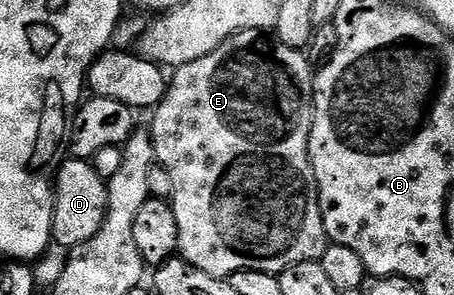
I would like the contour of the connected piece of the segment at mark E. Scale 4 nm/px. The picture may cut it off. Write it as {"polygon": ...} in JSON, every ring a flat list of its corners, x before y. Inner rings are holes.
{"polygon":[[249,29,243,33,237,33,228,38,224,43,220,43,220,47,216,47,216,51,212,51,208,55,204,55,204,59,196,59,196,63,188,63,184,67,173,70,172,76,169,78,166,94,164,99,153,110,154,122,148,125,150,134,150,142,154,144,154,160,159,166,166,168,166,173,170,176,170,181,174,184,174,197,172,196,172,204,174,214,176,215,176,227,178,228,178,253,183,261,187,261,192,267,196,267,200,271,204,271,213,277,229,279,233,273,240,271,264,271,265,273,273,273,275,275,283,273,288,267,292,267,296,263,308,263,309,261,321,261,328,238,324,231,324,219,320,211,320,203,318,202,318,184,316,183,316,175,312,171,312,163,310,162,310,132,312,131,312,119,314,118,314,79,315,70,310,70,310,61,306,58,307,54,300,49,292,47,284,47,284,43,280,43,277,36,271,35,269,32,261,29]]}

